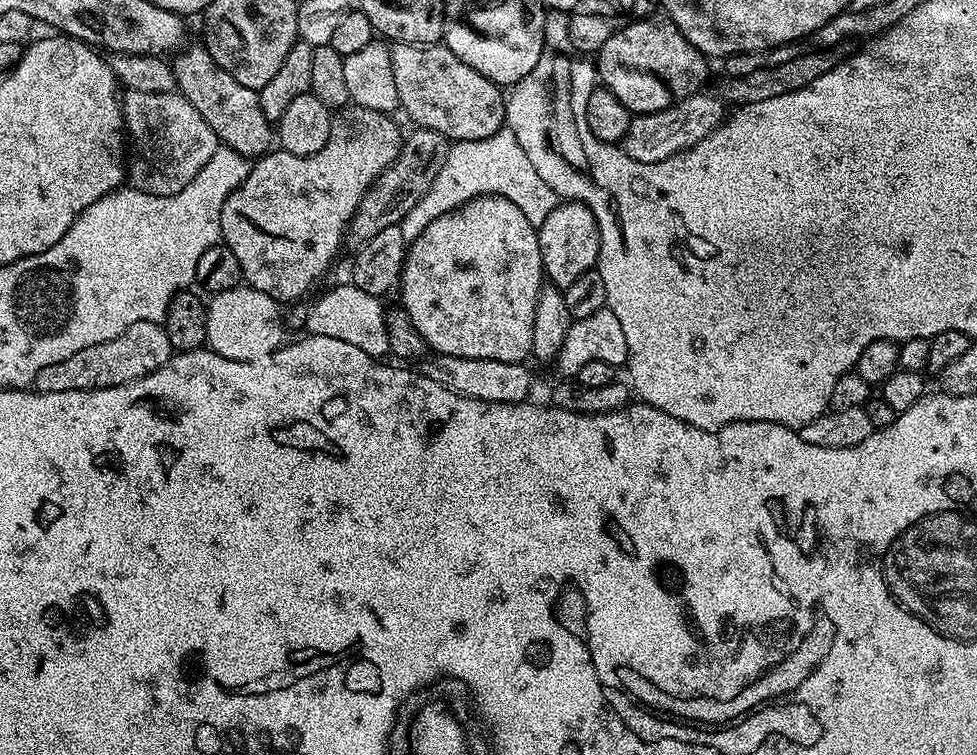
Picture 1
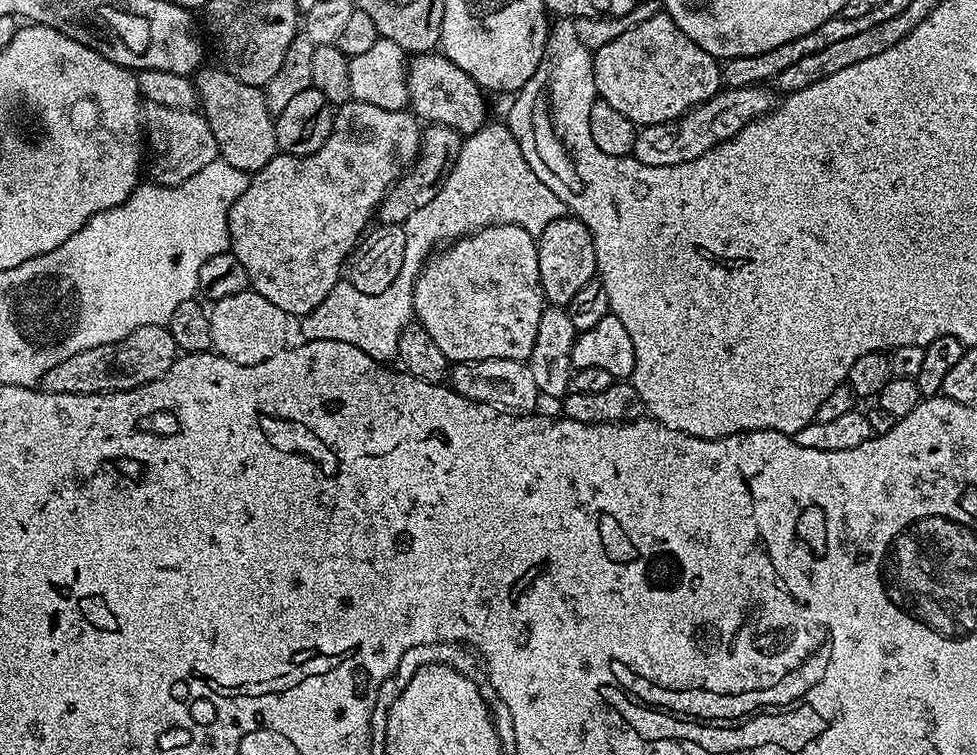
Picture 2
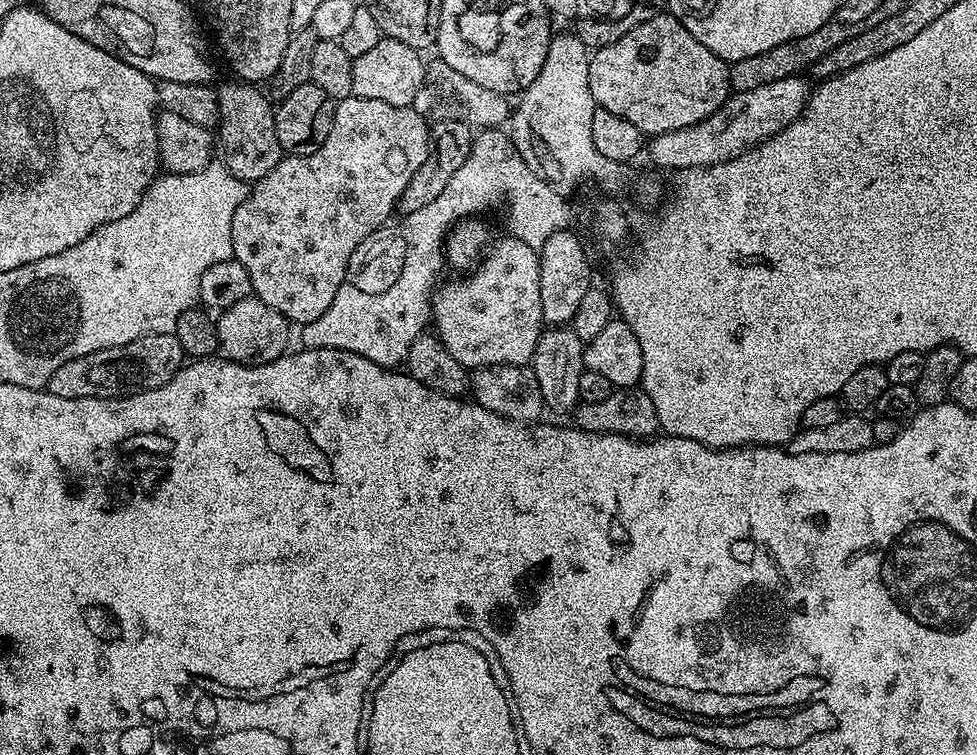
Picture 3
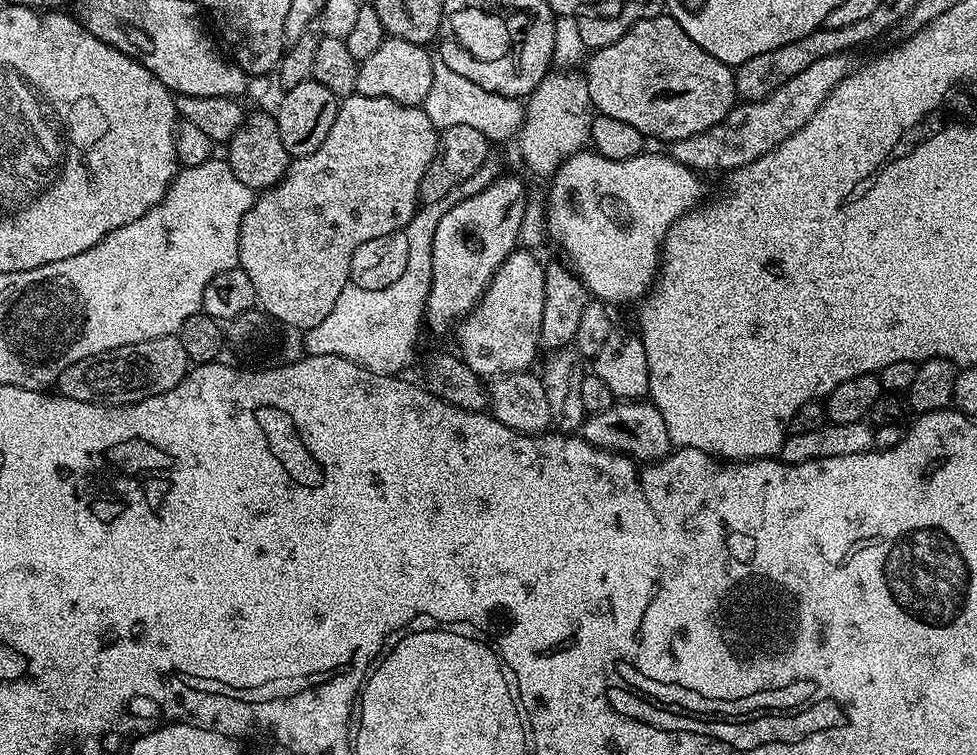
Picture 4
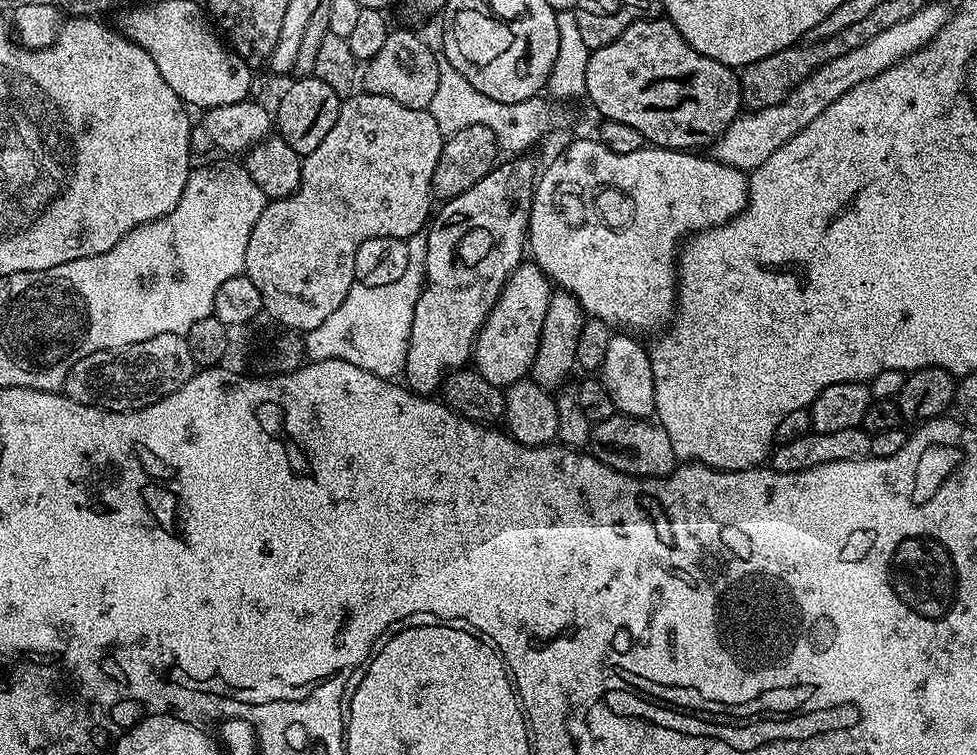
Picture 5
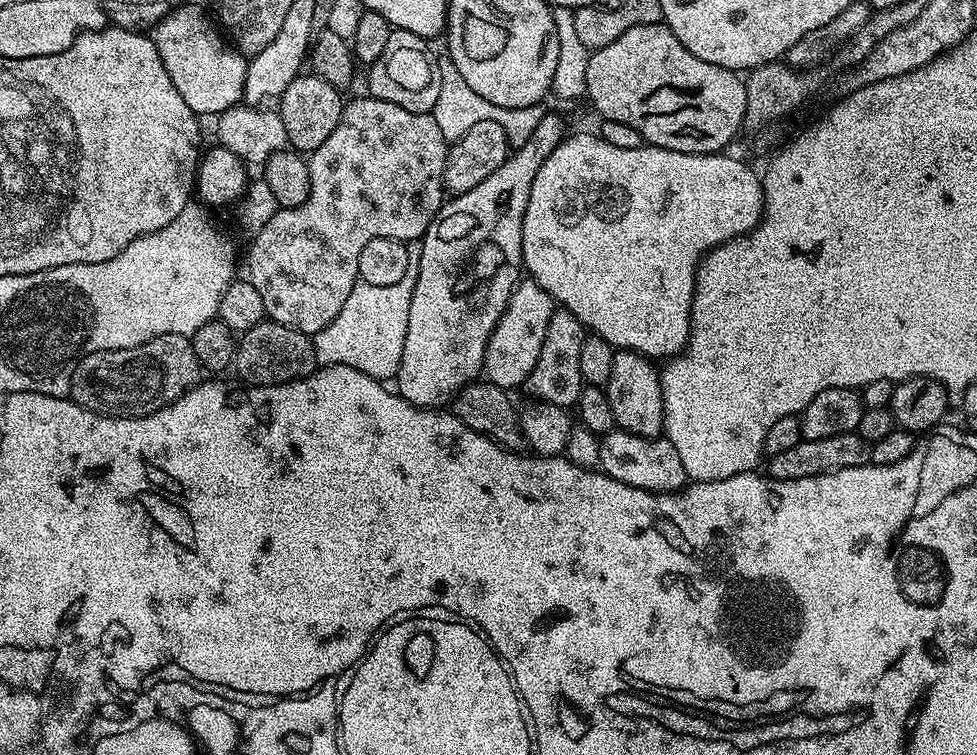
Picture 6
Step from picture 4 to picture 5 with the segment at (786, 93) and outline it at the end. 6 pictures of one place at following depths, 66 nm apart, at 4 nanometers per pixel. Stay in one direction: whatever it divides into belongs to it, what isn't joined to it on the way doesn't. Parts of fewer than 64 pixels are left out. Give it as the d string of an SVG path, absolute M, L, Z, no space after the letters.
M930 2L922 10L918 10L918 14L910 14L910 18L905 18L903 22L894 22L890 30L882 30L882 34L870 38L870 42L858 46L858 50L850 50L834 58L829 64L815 68L782 102L757 112L741 111L740 115L734 118L734 122L730 122L730 126L726 126L724 133L710 146L711 159L726 166L734 166L745 174L751 173L753 168L762 166L762 162L766 162L766 158L770 158L774 150L786 146L790 138L806 130L806 126L810 126L810 122L814 122L814 118L818 118L818 114L822 114L826 106L838 102L838 98L842 98L846 90L854 90L858 82L866 82L882 74L882 70L890 70L890 66L922 50L946 27L949 19L950 8L948 12L946 5Z

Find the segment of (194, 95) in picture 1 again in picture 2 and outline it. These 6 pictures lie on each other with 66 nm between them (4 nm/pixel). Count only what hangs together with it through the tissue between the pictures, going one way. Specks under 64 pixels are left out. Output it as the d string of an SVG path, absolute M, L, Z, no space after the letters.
M201 67L195 73L194 85L198 97L198 108L204 121L214 134L219 159L225 160L234 170L254 173L262 170L278 154L276 147L276 121L268 112L263 91L249 84L238 82L223 67Z

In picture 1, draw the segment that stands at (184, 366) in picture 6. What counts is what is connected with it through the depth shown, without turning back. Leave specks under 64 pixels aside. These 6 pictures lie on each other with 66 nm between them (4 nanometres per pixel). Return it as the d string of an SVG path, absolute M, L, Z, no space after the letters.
M134 322L130 330L118 334L118 338L110 338L110 342L98 342L98 346L86 346L86 350L78 350L62 362L54 362L51 366L42 366L38 370L35 391L61 392L62 390L94 390L122 386L158 370L174 355L170 338L166 334L163 323Z

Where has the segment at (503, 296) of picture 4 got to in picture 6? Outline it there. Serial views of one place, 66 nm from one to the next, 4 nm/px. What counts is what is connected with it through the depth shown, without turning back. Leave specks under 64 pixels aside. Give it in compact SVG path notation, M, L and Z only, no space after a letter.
M531 278L521 279L512 292L507 310L502 314L498 326L494 326L488 339L483 371L487 383L505 390L519 389L523 385L542 354L546 326L550 326L553 311L552 296L546 294L546 290L542 290L542 286L538 286Z

